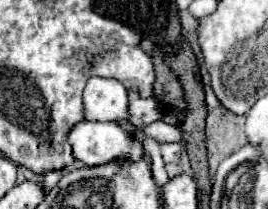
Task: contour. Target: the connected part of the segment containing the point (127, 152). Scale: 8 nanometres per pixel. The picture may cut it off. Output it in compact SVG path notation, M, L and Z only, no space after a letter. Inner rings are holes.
M79 122L69 132L73 156L87 166L101 166L113 160L141 160L143 144L115 122Z

